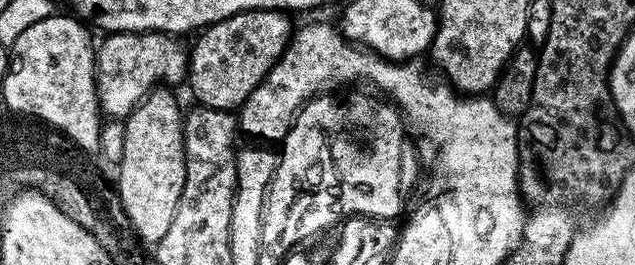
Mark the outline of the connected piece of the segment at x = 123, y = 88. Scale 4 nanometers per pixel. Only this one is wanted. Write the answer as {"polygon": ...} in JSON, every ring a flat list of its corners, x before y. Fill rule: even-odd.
{"polygon":[[118,31,115,33,108,33,103,36,104,40,99,40,98,46,95,48,96,52,96,97,100,101,100,109,101,112,105,116,111,117,113,119,123,120,125,117,132,114,133,107,136,106,137,103,141,103,146,96,151,95,153,91,157,90,161,86,164,85,172,85,168,83,180,83,183,84,186,79,186,72,188,70,188,55,186,54,185,48,184,51,180,47,176,47,177,40,173,38,171,35,163,35,162,33,158,33,157,31,148,31,144,35,135,35,134,33,126,33,125,31]]}

